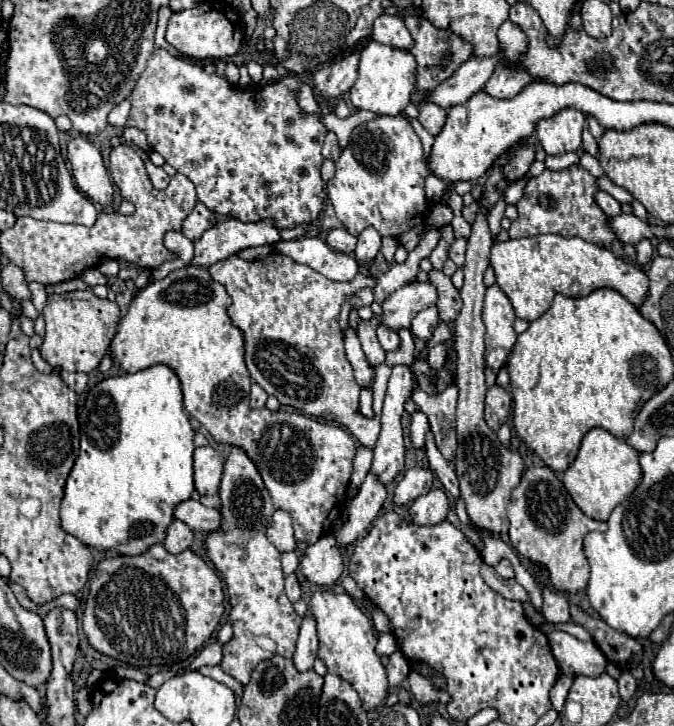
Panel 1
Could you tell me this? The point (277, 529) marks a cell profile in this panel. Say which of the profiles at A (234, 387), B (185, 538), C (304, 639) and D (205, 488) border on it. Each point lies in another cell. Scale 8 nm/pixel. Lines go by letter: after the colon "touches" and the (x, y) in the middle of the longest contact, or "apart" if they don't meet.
A: touches (291, 522)
B: apart
C: apart
D: apart

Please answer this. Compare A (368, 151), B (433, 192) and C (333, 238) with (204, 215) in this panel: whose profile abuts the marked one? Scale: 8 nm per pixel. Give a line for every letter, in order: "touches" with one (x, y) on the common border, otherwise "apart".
A: apart
B: apart
C: apart

